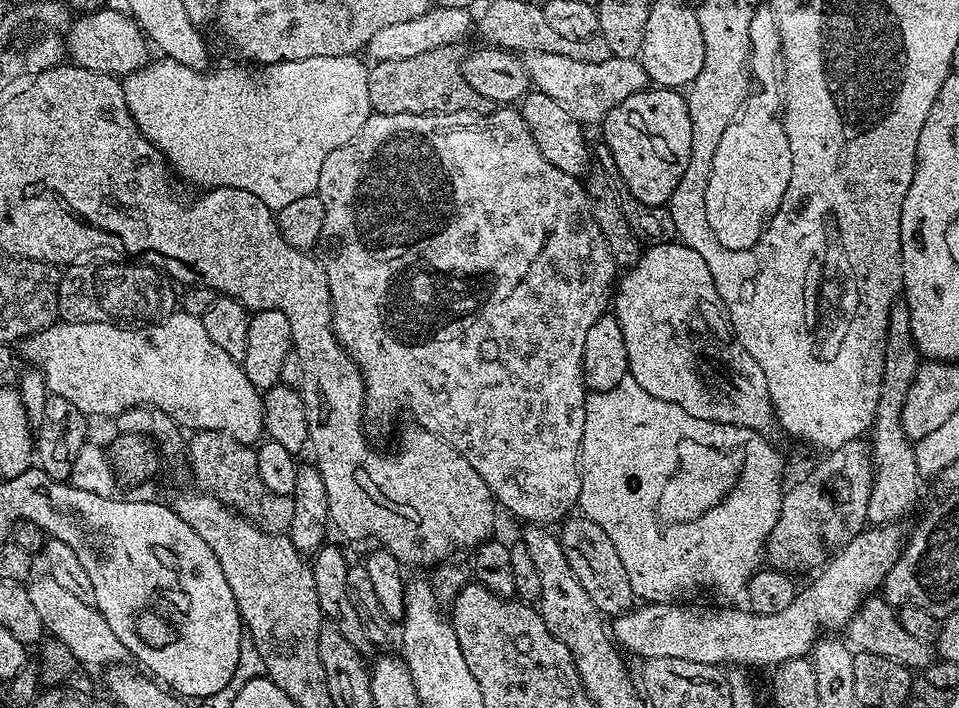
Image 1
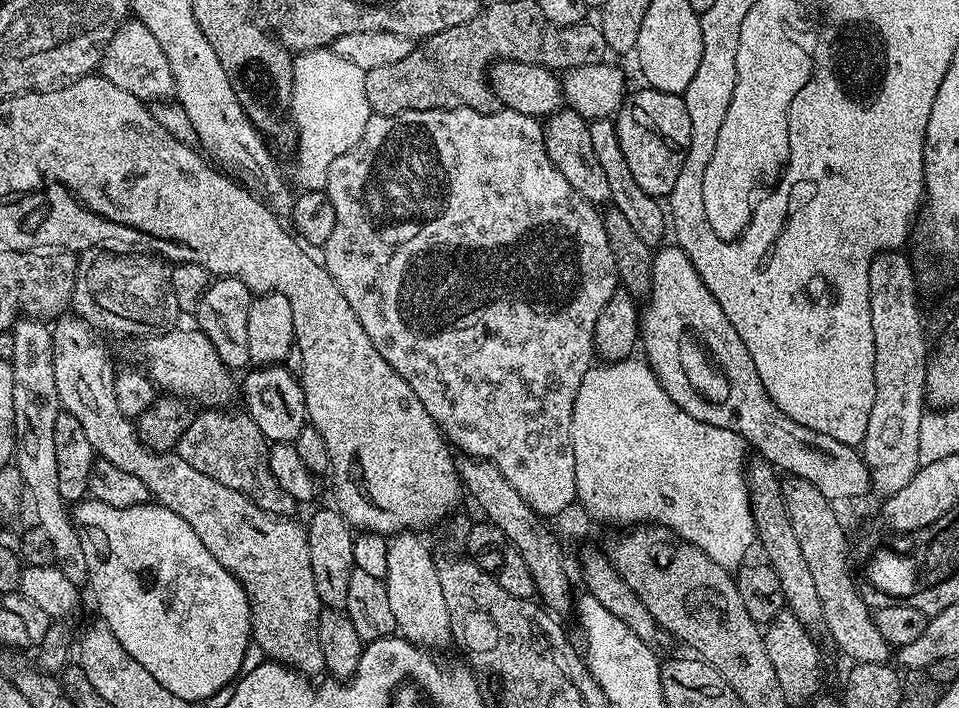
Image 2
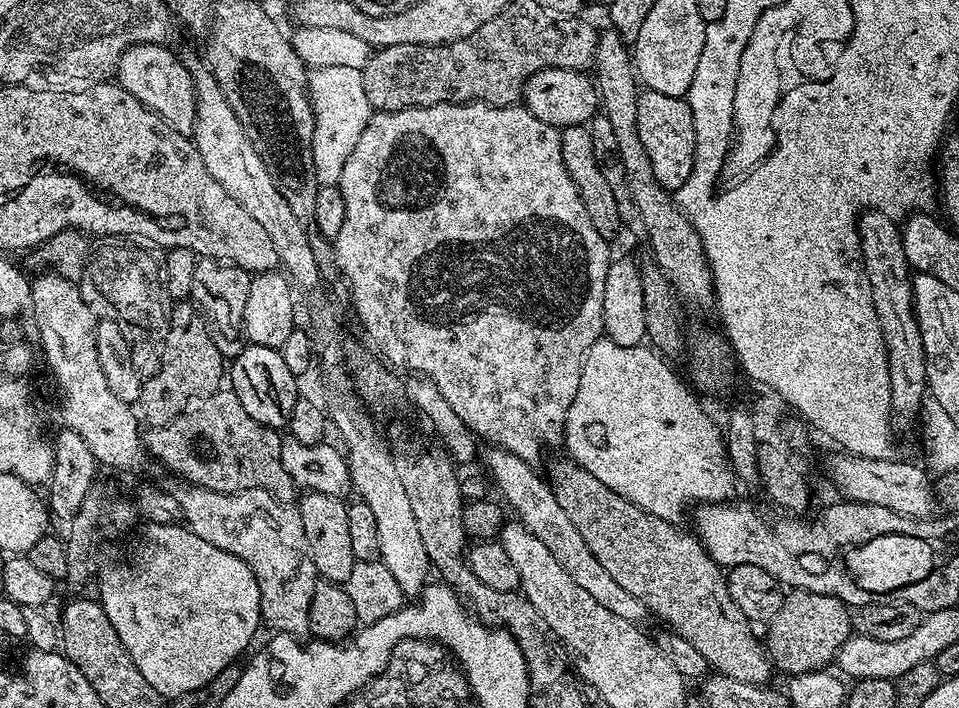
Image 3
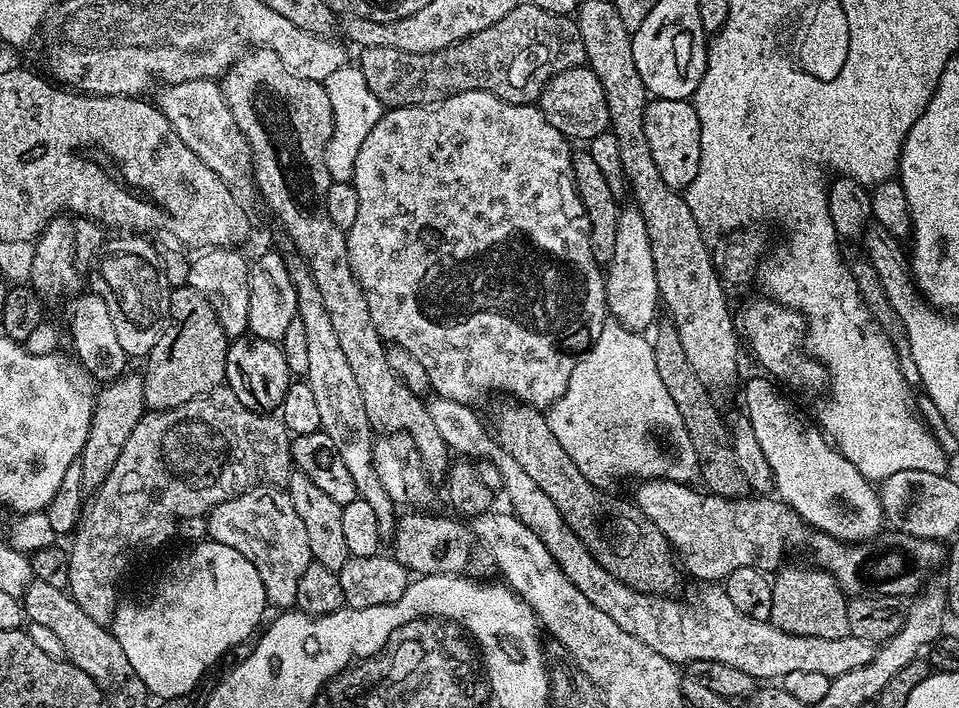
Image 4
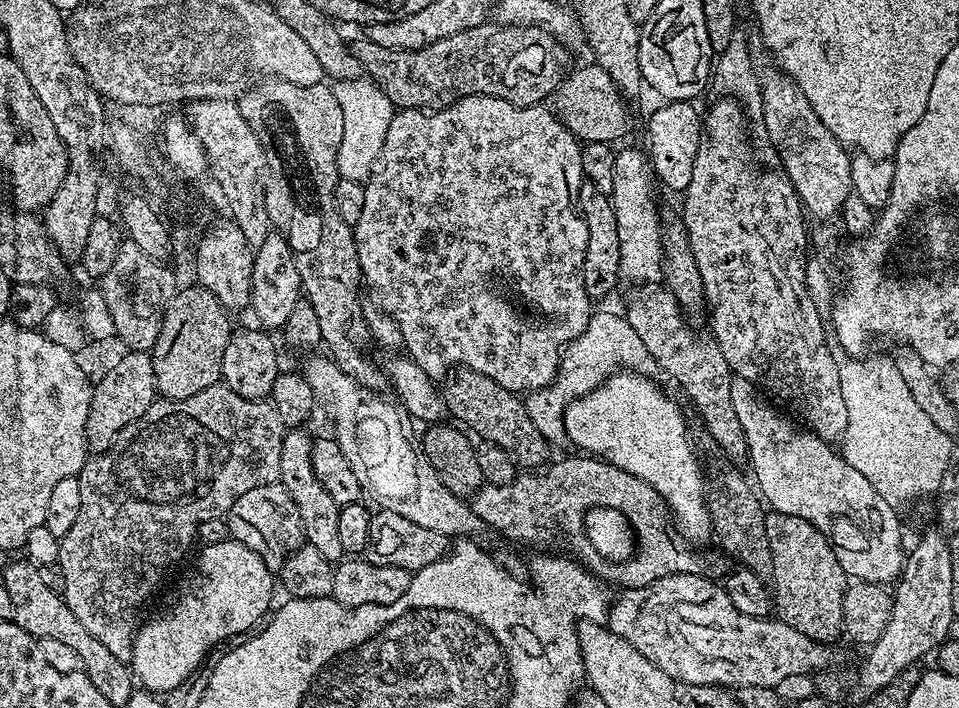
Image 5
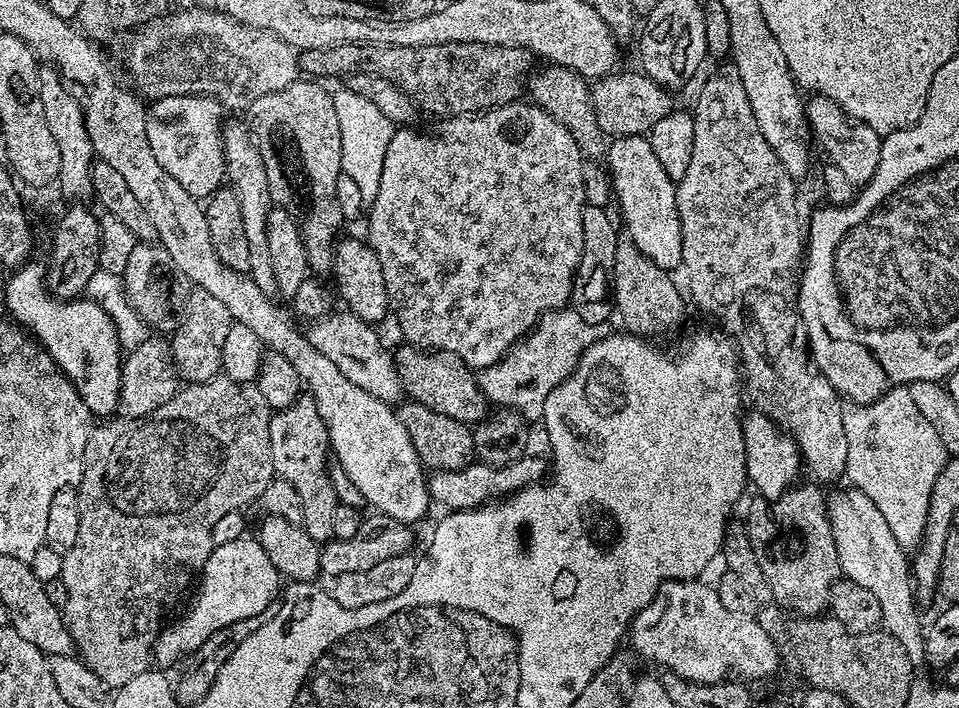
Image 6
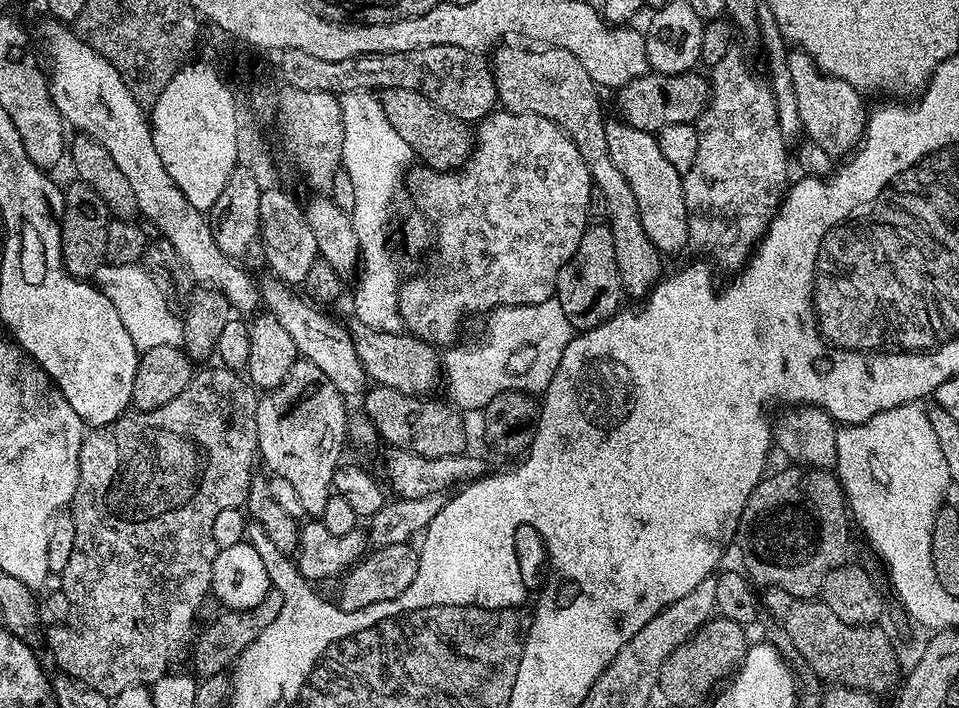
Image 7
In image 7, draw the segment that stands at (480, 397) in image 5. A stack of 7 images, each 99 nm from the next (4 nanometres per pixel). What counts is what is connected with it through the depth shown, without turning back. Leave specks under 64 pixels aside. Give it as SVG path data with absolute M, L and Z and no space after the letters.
M356 322L351 325L354 350L364 366L364 373L373 385L393 388L404 394L428 394L442 380L442 356L429 341L403 331L383 332Z

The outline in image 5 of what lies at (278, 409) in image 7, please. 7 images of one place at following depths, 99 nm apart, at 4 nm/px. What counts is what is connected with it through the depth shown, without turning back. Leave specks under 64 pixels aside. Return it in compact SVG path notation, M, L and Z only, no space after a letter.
M303 427L285 431L282 442L282 466L280 467L280 479L278 483L287 490L290 498L294 498L294 506L298 506L298 514L302 518L302 530L304 539L322 558L339 562L345 559L346 553L342 550L342 541L338 534L338 514L340 505L330 498L330 493L318 482L314 475L314 465L310 463L310 446L313 437L304 433Z

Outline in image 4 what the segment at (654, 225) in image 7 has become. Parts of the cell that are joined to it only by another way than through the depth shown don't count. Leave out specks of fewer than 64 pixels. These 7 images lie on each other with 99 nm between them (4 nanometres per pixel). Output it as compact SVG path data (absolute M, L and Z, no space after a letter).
M624 206L620 209L614 258L610 258L604 277L604 302L607 315L631 332L647 333L647 328L651 329L657 323L656 307L659 309L662 304L658 274L654 270L650 234L646 234L646 218L642 218L635 206Z

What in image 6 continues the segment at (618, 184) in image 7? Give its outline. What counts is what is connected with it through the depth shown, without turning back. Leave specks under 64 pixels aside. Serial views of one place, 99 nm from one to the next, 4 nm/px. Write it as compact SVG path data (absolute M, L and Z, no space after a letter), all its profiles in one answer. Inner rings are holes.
M544 67L548 68L542 69L540 73L537 71L527 81L526 92L527 95L532 95L529 96L531 103L541 108L546 114L553 116L562 126L566 126L570 138L574 138L574 142L585 157L603 157L606 152L606 137L602 126L598 126L596 111L592 105L592 89L589 81L569 68ZM617 239L612 271L614 312L631 335L641 338L668 336L683 326L685 297L682 292L680 297L675 282L668 276L671 275L665 269L654 266L654 262L646 258L632 240Z

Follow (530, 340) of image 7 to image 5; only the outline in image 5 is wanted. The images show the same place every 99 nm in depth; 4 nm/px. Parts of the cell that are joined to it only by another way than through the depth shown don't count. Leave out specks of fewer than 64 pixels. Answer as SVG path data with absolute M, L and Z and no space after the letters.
M593 311L584 333L563 349L560 369L551 384L537 389L536 392L527 393L524 400L526 414L534 422L538 434L549 445L560 443L563 445L566 440L564 434L566 405L603 384L604 377L617 371L621 366L628 370L638 370L642 368L644 360L646 362L648 359L648 351L642 346L638 334L634 334L634 330L623 315L615 316L612 312Z

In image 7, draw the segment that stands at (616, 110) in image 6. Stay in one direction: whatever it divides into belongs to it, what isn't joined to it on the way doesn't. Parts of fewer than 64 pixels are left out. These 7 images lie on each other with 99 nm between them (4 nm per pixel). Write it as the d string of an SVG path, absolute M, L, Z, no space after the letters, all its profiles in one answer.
M695 71L680 72L676 76L649 74L639 76L619 89L620 112L624 122L653 134L671 124L695 124L708 106L710 84L707 79L696 76Z

